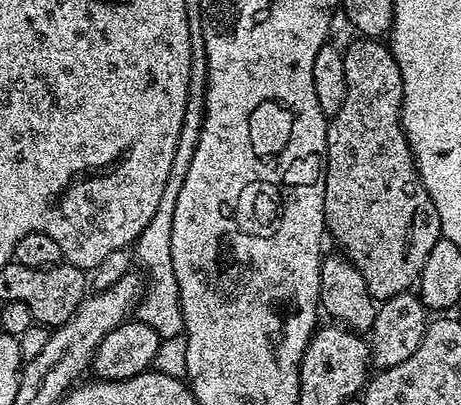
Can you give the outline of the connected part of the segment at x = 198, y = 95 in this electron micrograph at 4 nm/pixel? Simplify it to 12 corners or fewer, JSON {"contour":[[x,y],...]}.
{"contour":[[192,48],[186,113],[150,225],[134,244],[146,290],[134,315],[184,333],[170,261],[174,205],[204,128],[208,58]]}

